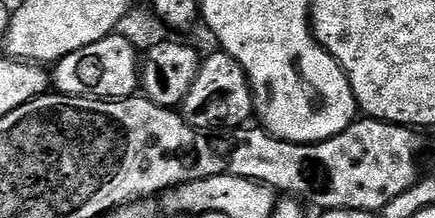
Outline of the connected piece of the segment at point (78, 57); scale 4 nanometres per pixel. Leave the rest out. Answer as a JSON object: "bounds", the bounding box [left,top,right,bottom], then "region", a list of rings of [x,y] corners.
{"bounds":[52,33,139,100],"region":[[[113,33],[55,62],[52,69],[52,85],[57,92],[70,97],[120,100],[133,96],[139,90],[139,70],[138,50],[128,39]]]}

